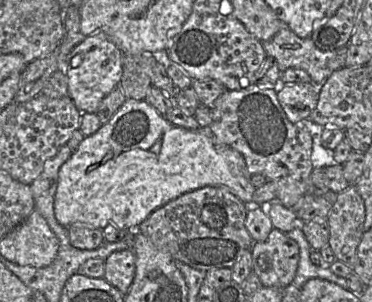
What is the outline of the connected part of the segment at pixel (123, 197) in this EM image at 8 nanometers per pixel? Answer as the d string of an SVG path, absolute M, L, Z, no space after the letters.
M127 99L111 120L107 124L102 125L93 135L85 137L78 149L73 152L70 158L60 167L58 185L54 197L54 214L56 220L65 227L83 225L91 228L103 229L107 225L113 225L119 229L133 231L145 221L152 212L164 206L169 201L176 199L184 193L206 186L226 186L246 205L254 206L252 205L252 198L256 188L251 182L251 175L247 170L243 155L229 146L217 144L208 130L209 128L201 127L197 130L188 130L175 126L145 100L138 101L135 99Z

